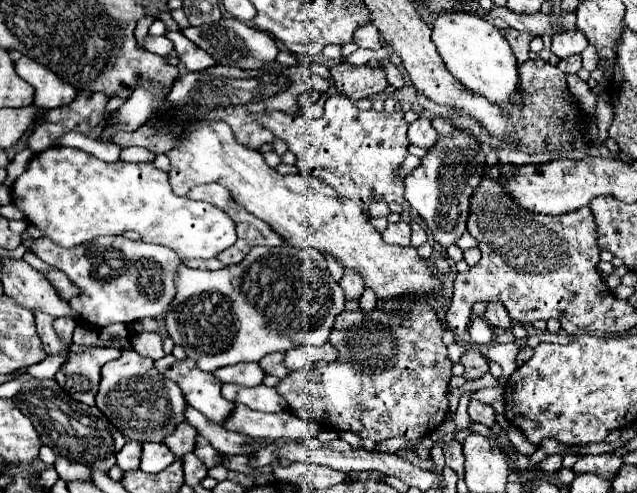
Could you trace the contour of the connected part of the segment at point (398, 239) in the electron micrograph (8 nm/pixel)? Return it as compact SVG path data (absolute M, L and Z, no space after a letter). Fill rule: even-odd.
M400 220L396 224L388 224L388 228L382 232L382 238L388 244L408 246L410 244L410 224L404 220Z

